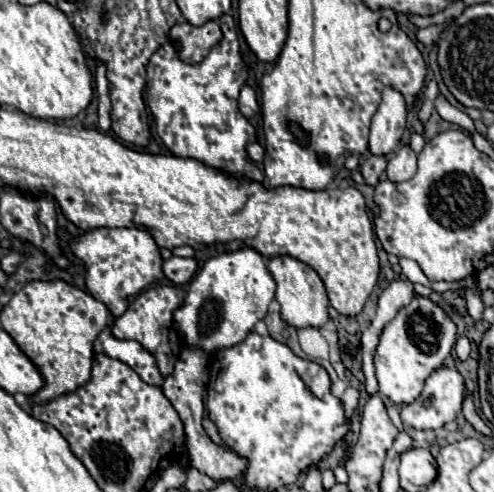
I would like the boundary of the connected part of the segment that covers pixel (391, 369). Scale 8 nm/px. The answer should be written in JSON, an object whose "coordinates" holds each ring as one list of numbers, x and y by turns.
{"coordinates":[[414,295,392,321,388,321,380,333,380,341,374,353,374,369,378,391,386,395,394,405,414,401,424,387,424,381,432,371,444,365,456,343,456,325,448,313,434,301]]}

